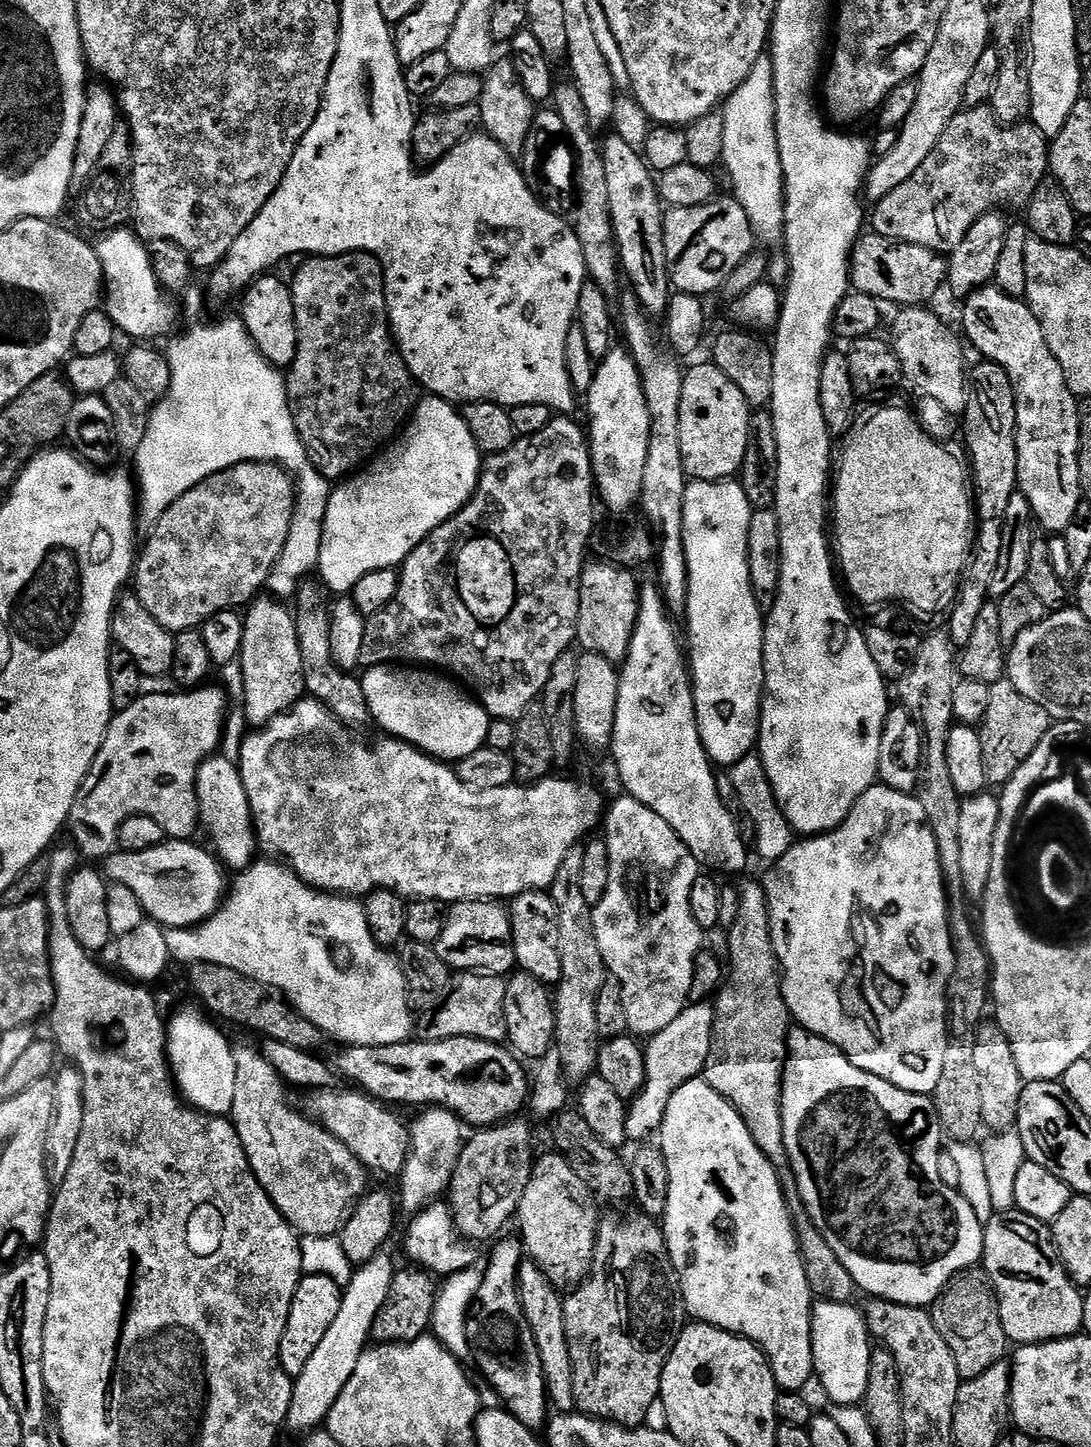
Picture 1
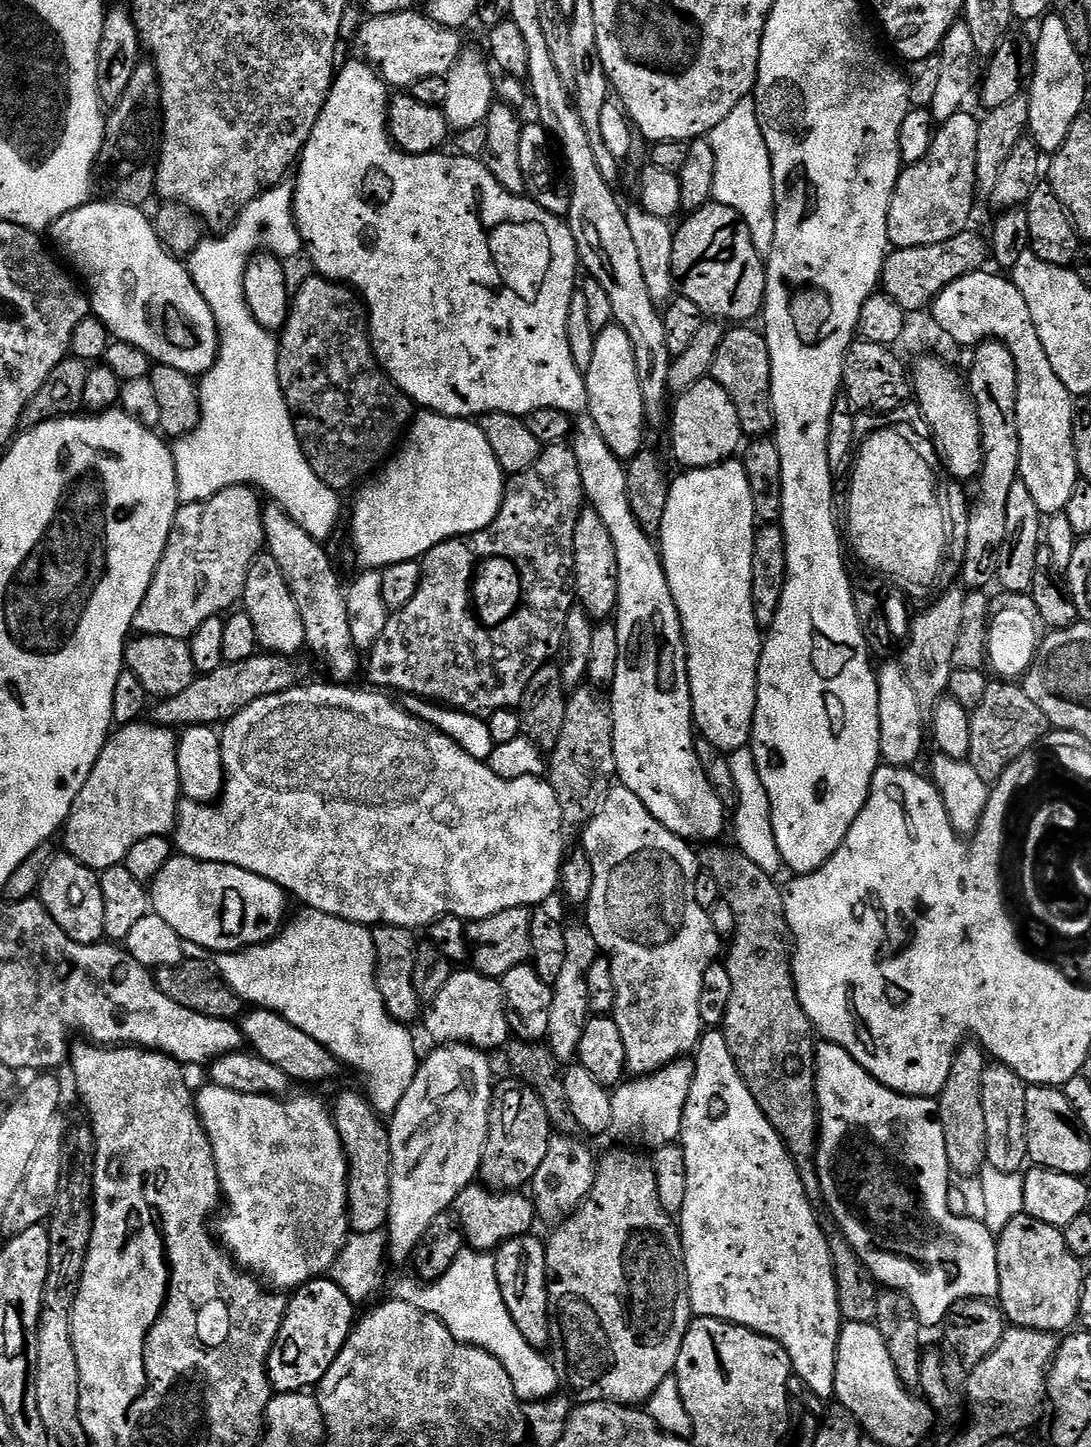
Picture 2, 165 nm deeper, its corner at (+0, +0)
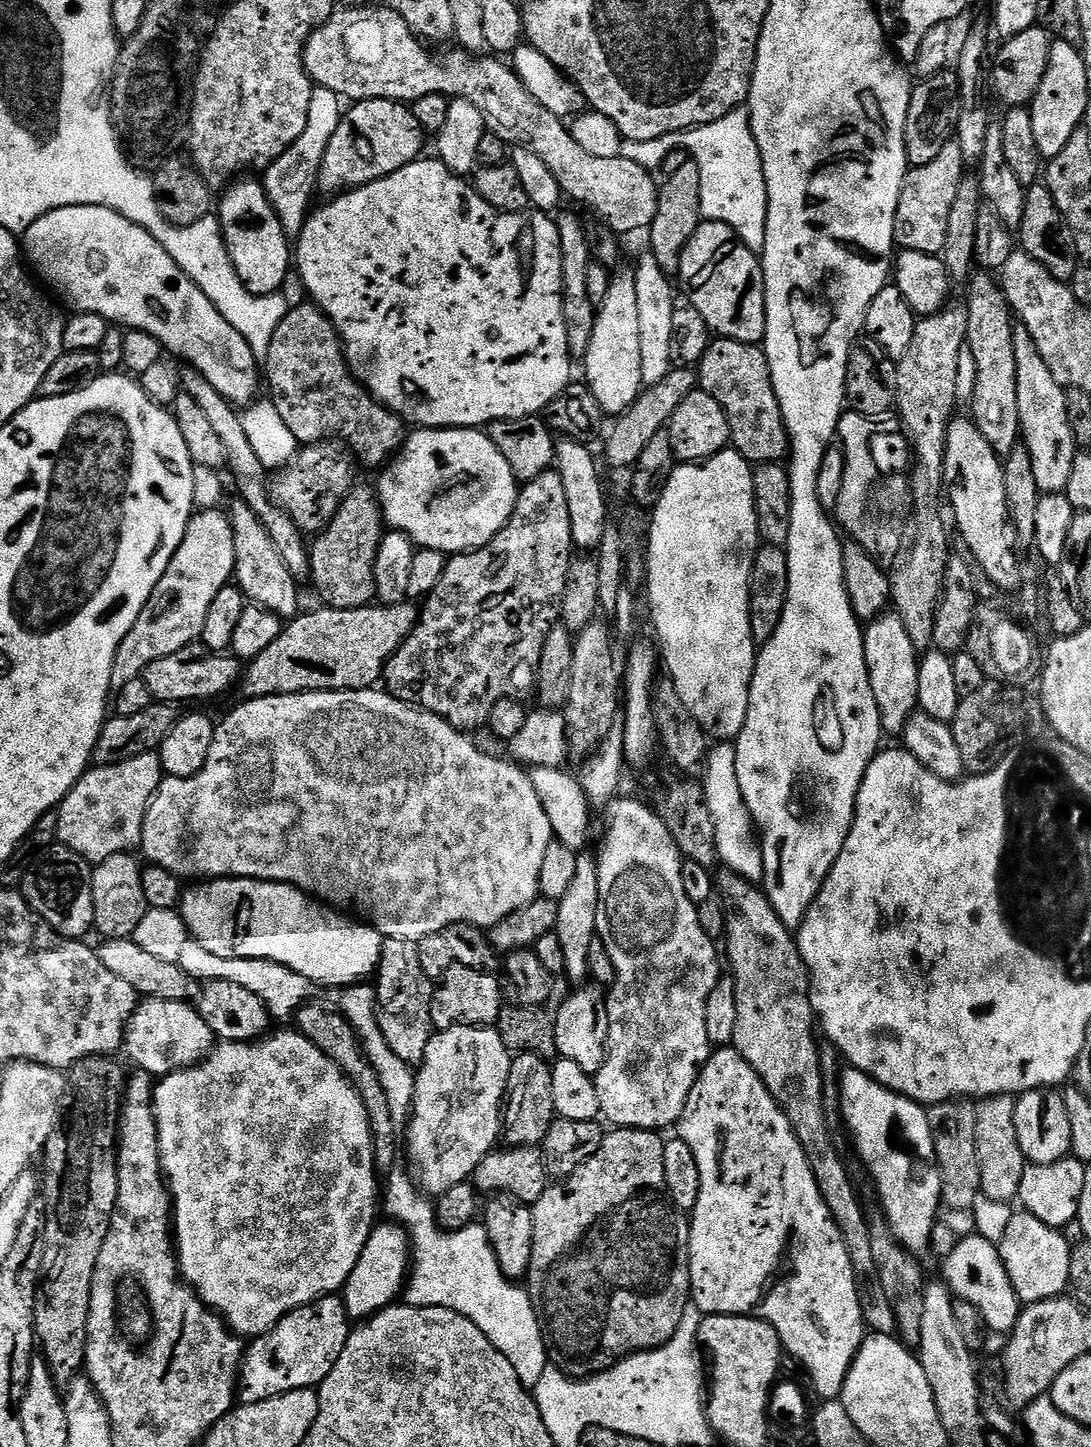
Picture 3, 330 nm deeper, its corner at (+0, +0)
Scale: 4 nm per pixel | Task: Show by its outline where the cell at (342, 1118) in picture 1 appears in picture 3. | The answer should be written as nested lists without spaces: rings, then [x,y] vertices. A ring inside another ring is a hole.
[[[146,998],[137,1005],[135,1014],[127,1024],[123,1049],[137,1069],[154,1078],[163,1078],[207,1059],[215,1045],[213,1031],[191,1003]]]

